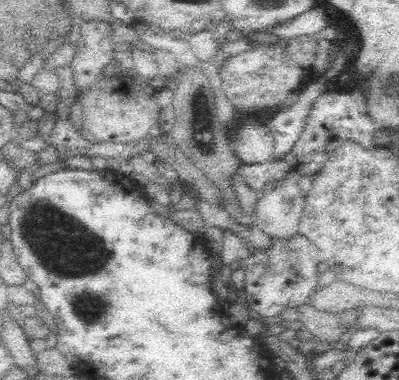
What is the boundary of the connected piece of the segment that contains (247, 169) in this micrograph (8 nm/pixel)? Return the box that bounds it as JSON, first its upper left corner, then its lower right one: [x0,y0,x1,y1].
[238,159,296,193]

